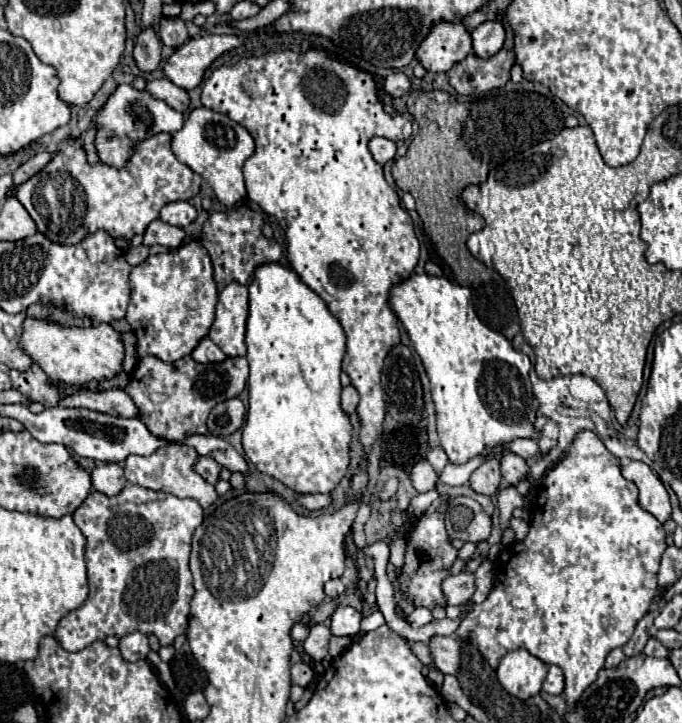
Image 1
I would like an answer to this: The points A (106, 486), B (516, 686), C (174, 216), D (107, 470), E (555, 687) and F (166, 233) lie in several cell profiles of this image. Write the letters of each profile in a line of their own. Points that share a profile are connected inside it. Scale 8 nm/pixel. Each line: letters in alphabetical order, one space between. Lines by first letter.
A D
B
C
E
F

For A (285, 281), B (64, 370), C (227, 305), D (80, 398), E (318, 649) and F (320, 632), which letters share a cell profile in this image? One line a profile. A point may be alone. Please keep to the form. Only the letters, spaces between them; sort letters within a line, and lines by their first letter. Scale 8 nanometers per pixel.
A
B
C
D
E F

